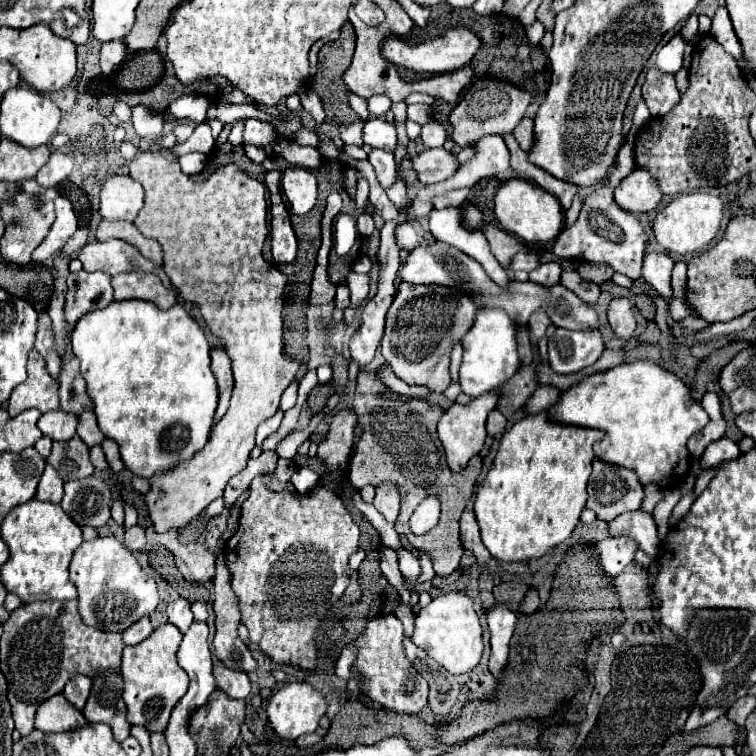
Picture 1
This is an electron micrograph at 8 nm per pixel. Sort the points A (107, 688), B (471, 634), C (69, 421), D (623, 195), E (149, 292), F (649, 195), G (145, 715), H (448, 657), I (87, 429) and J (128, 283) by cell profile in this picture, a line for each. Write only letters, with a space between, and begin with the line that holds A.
A
B H
C
D F
E J
G
I

